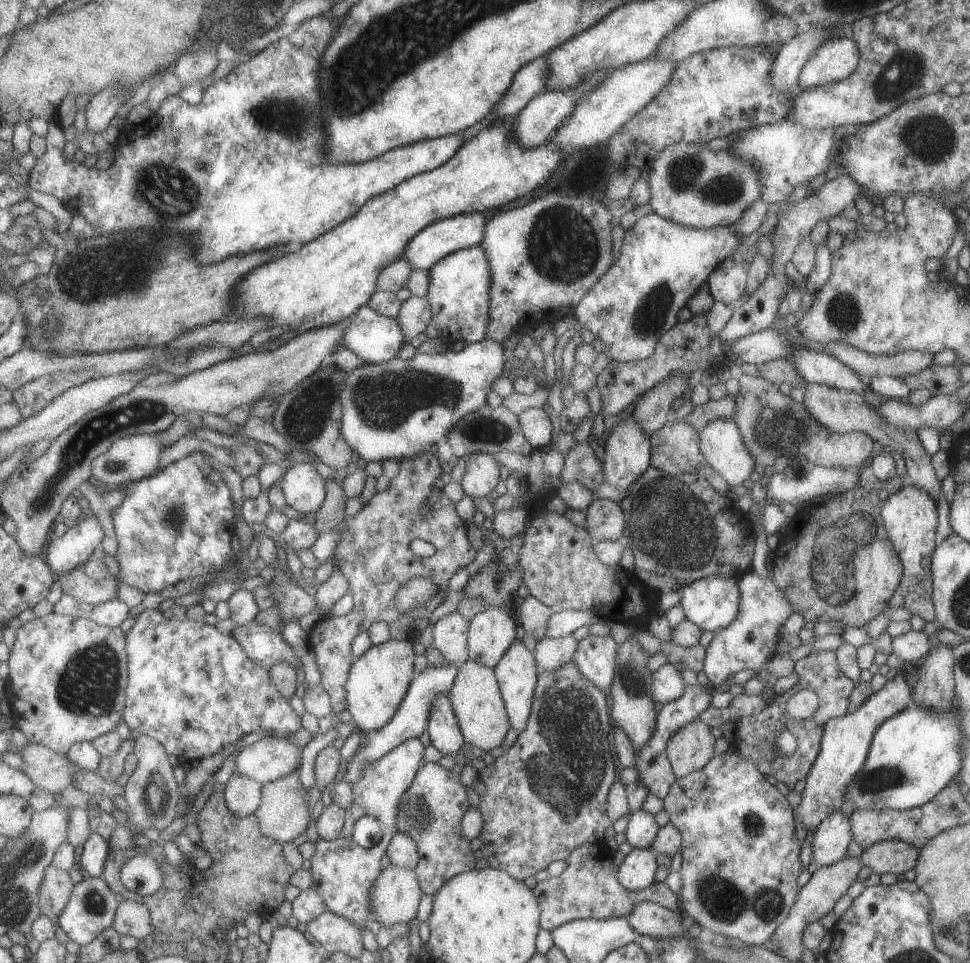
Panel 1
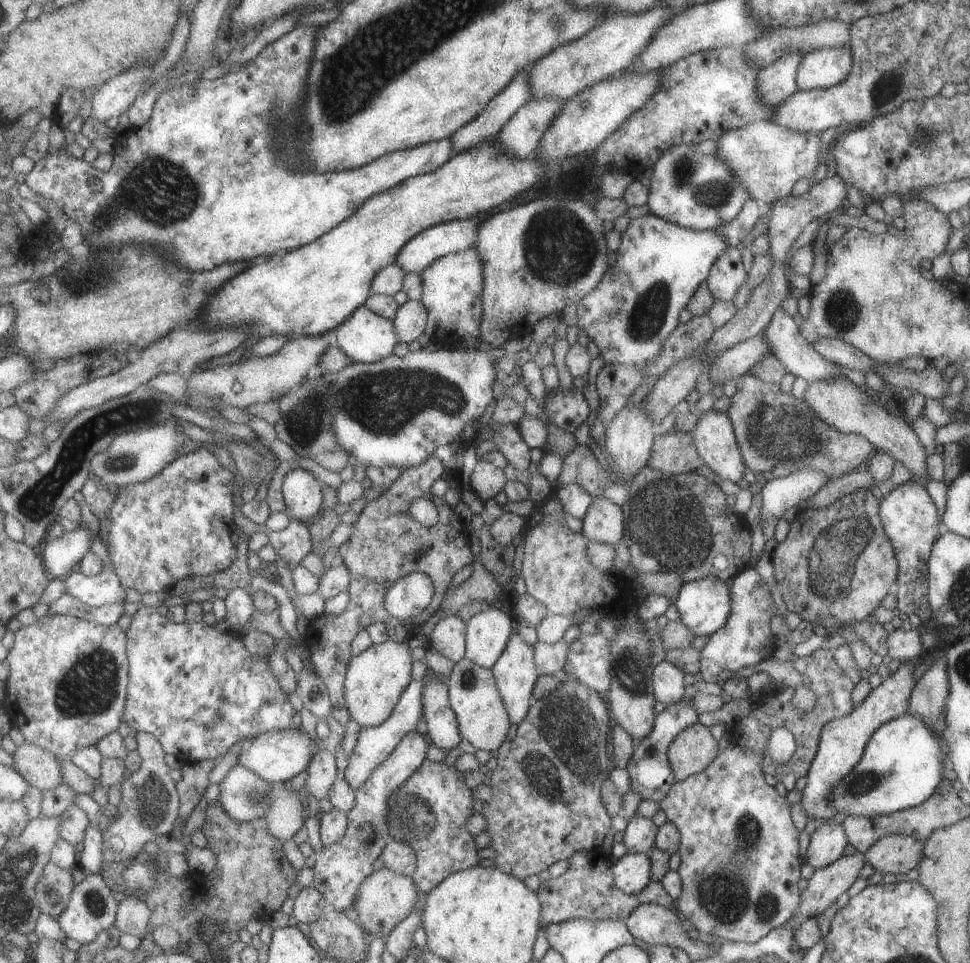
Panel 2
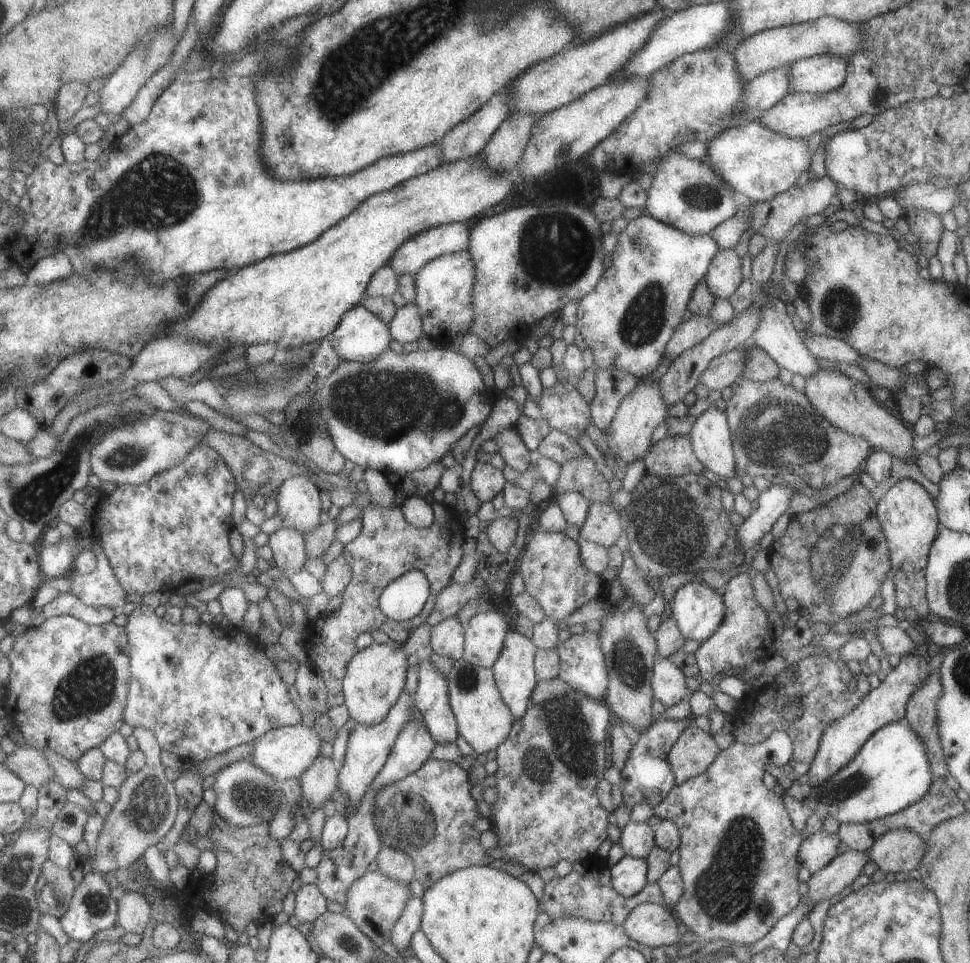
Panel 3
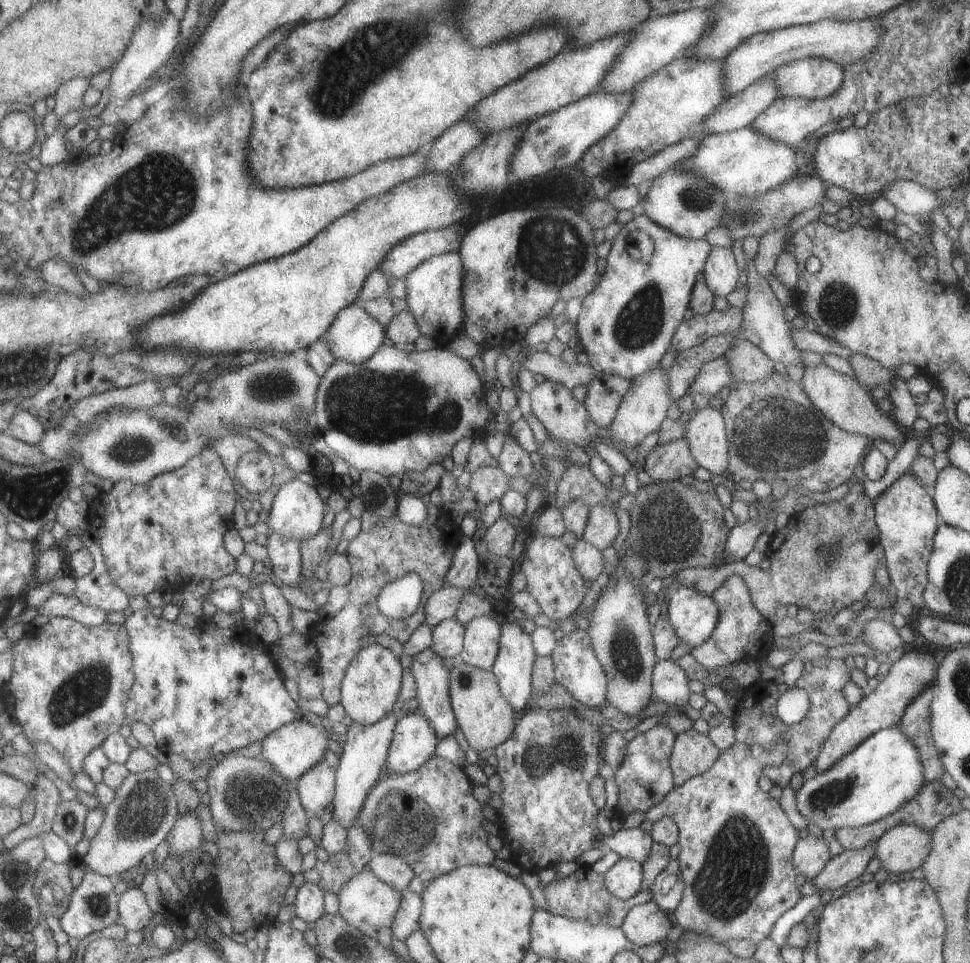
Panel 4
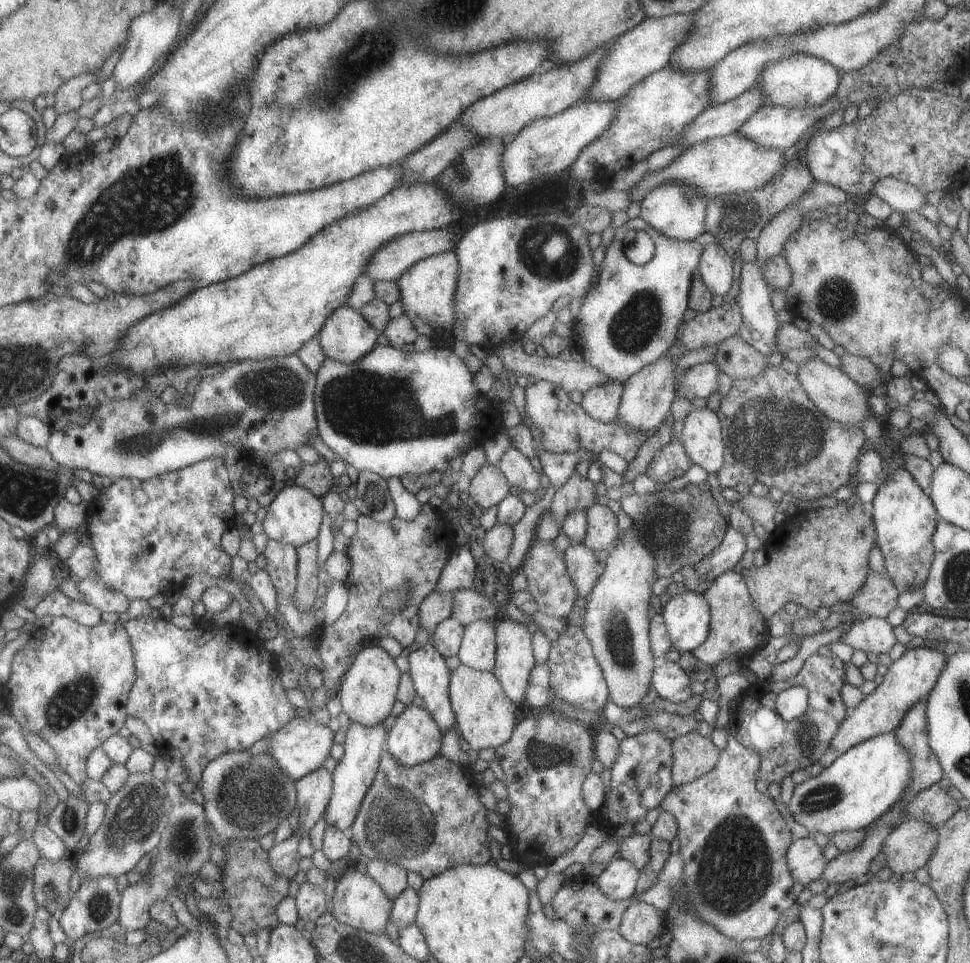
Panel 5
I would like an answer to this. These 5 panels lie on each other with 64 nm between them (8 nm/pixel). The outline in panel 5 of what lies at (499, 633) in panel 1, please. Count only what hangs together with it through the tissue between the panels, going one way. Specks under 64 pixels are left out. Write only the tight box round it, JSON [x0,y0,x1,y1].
[457,620,498,671]

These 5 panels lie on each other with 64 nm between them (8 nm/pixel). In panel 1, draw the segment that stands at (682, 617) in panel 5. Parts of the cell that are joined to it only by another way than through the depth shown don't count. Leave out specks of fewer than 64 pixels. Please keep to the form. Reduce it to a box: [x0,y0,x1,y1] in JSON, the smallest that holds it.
[679,575,739,633]

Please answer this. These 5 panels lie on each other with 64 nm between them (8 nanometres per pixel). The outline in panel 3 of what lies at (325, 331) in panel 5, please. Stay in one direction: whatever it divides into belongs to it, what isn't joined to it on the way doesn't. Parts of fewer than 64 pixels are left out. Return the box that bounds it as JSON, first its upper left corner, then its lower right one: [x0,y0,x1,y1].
[333,306,391,363]

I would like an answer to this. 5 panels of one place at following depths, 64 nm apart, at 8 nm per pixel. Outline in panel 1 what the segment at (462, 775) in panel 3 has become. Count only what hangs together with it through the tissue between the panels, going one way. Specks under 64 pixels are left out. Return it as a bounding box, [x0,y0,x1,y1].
[397,762,478,897]

